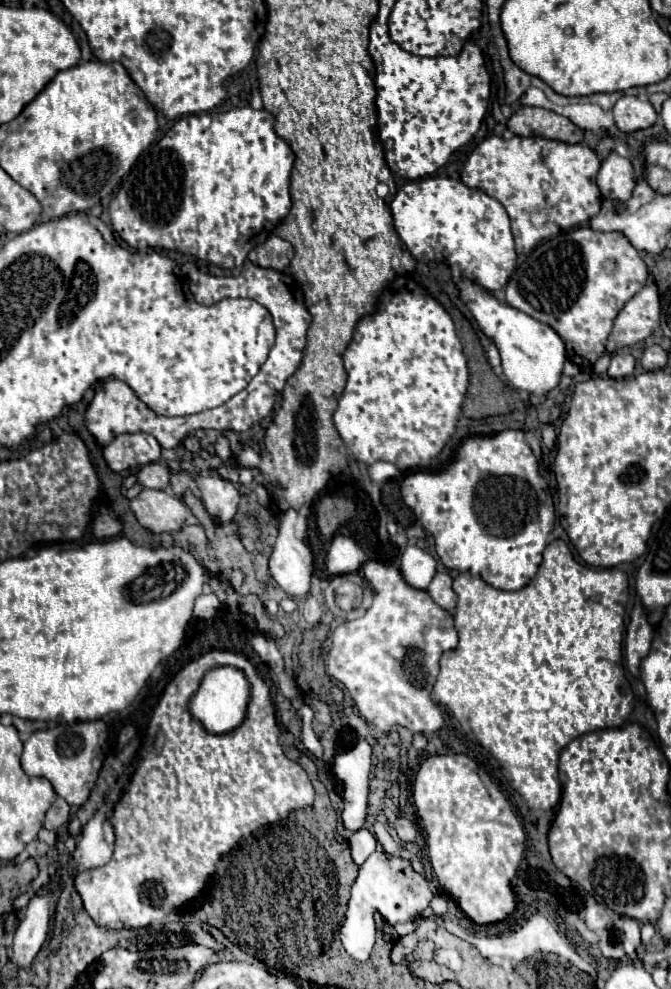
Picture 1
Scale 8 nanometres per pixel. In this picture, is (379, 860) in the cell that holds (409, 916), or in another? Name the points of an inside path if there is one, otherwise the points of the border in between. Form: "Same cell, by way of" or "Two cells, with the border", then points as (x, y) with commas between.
Same cell, by way of (410, 915)

